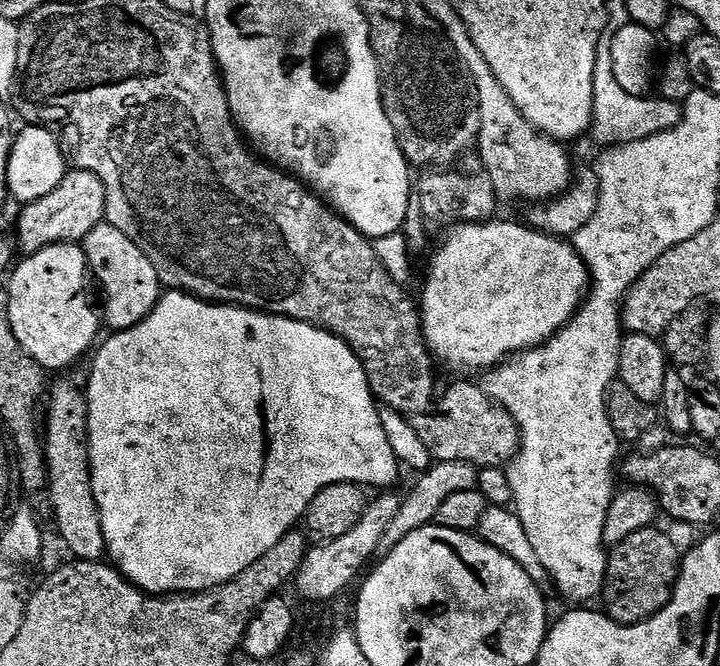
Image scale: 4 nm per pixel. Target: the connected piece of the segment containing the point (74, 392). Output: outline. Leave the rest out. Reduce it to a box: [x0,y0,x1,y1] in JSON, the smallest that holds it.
[42,383,106,561]

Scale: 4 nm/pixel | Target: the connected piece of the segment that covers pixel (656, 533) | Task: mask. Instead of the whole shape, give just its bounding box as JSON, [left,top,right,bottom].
[603,526,682,624]

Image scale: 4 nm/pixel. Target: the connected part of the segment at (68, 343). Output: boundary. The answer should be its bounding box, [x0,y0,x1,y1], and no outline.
[6,243,102,370]

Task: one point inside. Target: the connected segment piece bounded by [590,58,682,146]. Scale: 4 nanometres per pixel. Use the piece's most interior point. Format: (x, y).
(617, 118)

